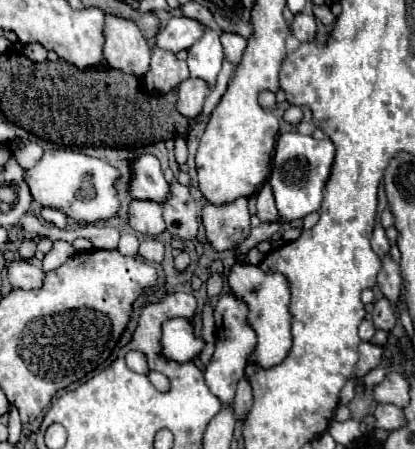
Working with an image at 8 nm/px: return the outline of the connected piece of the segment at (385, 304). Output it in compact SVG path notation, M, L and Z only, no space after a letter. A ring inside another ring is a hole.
M388 298L376 300L374 302L374 312L372 312L372 322L376 328L382 330L392 330L396 324L396 308L392 306L392 302Z

